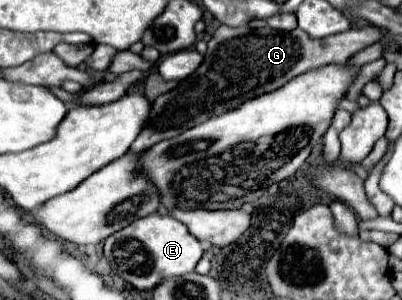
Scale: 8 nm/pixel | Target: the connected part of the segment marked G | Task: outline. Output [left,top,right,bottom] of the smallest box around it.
[128,25,386,153]

